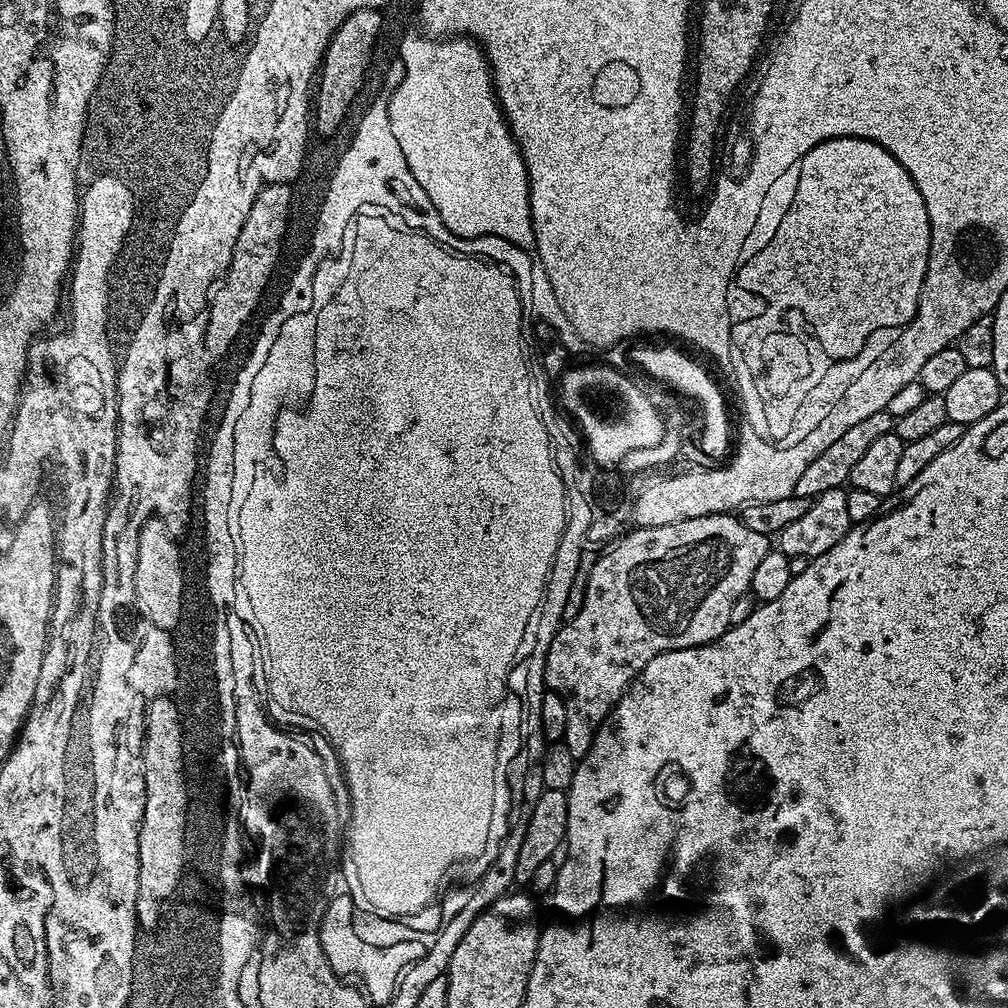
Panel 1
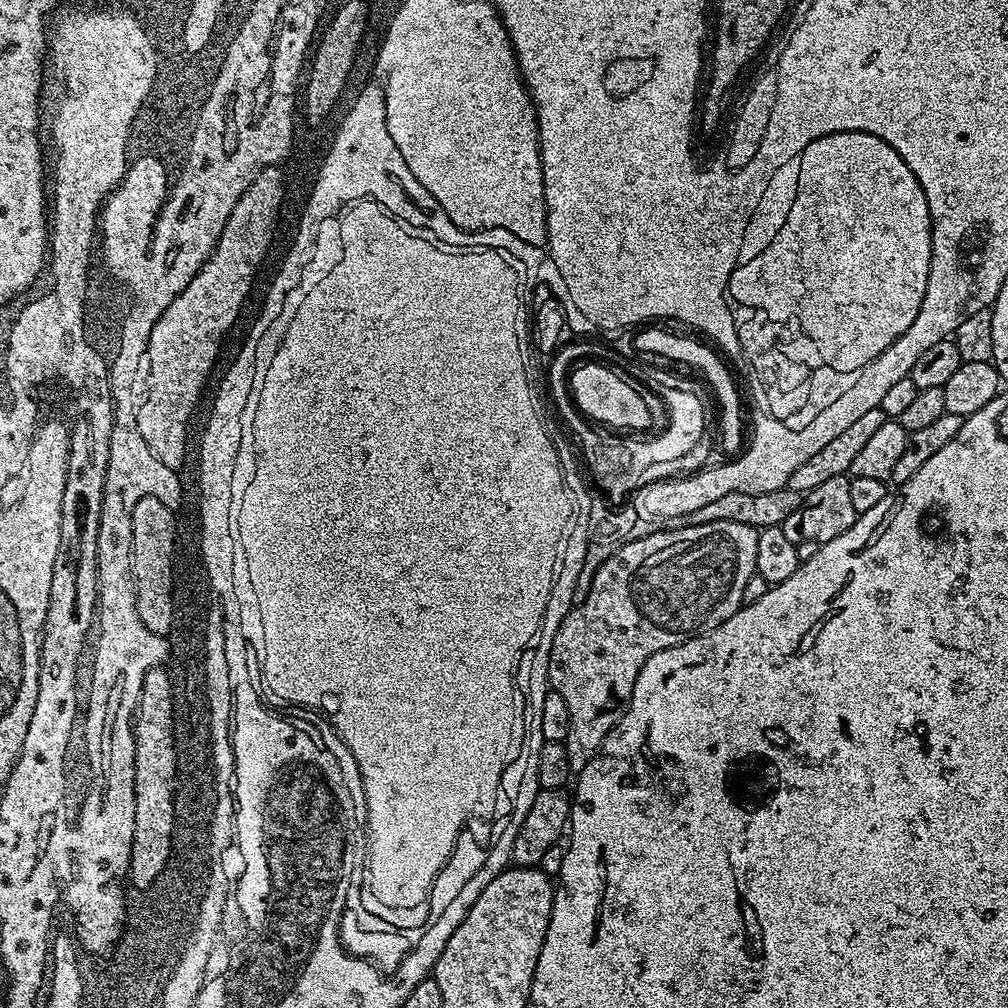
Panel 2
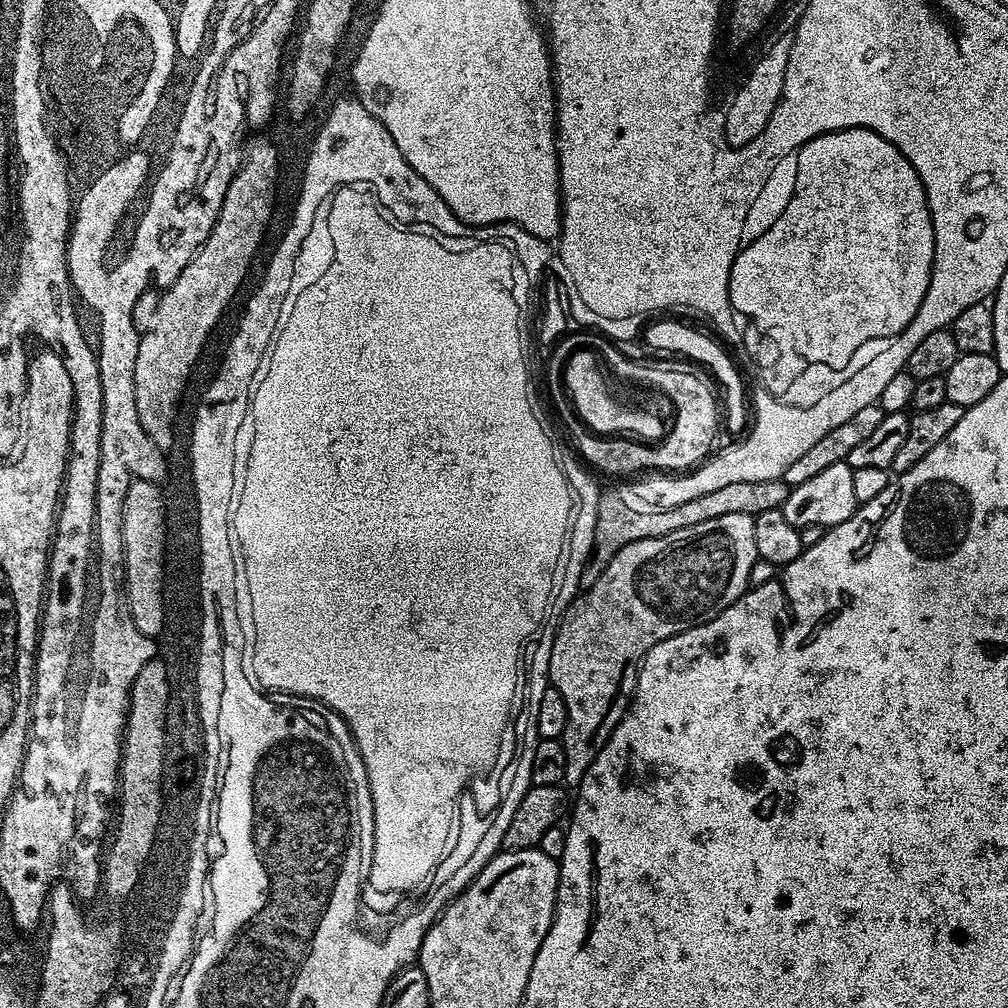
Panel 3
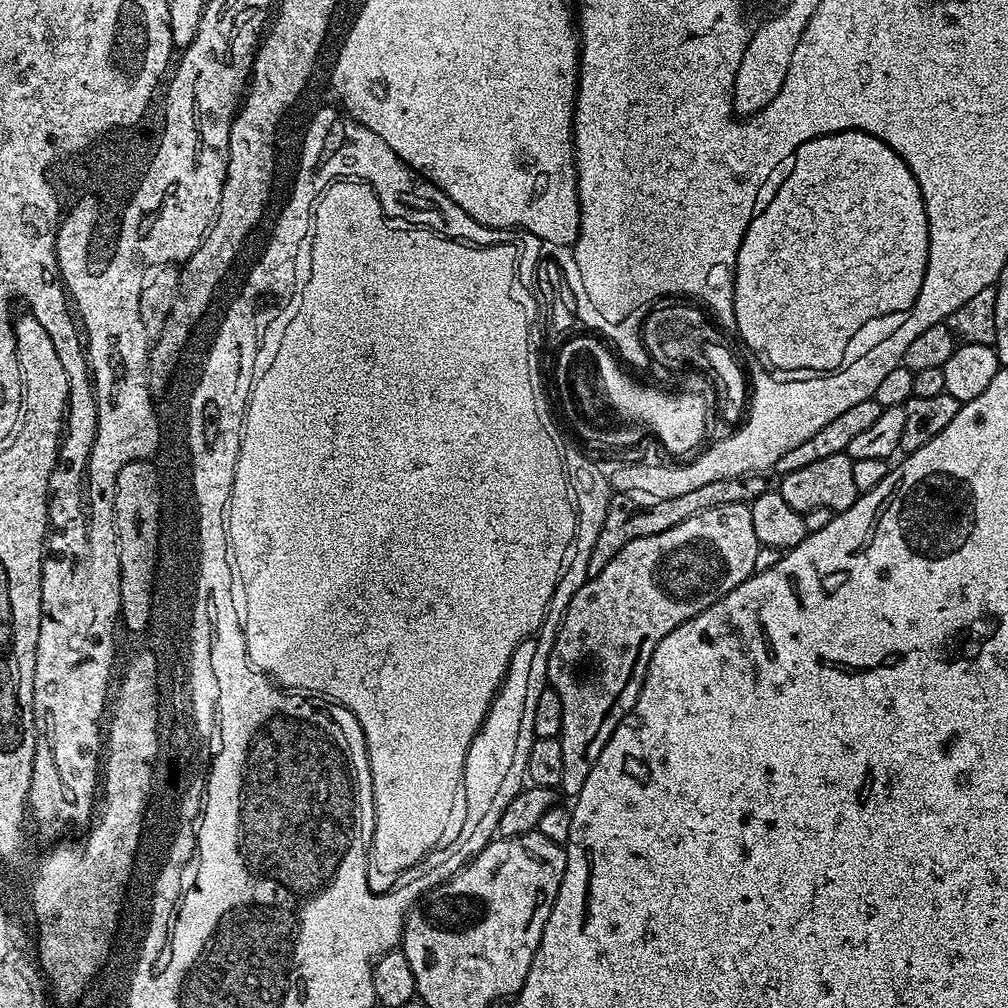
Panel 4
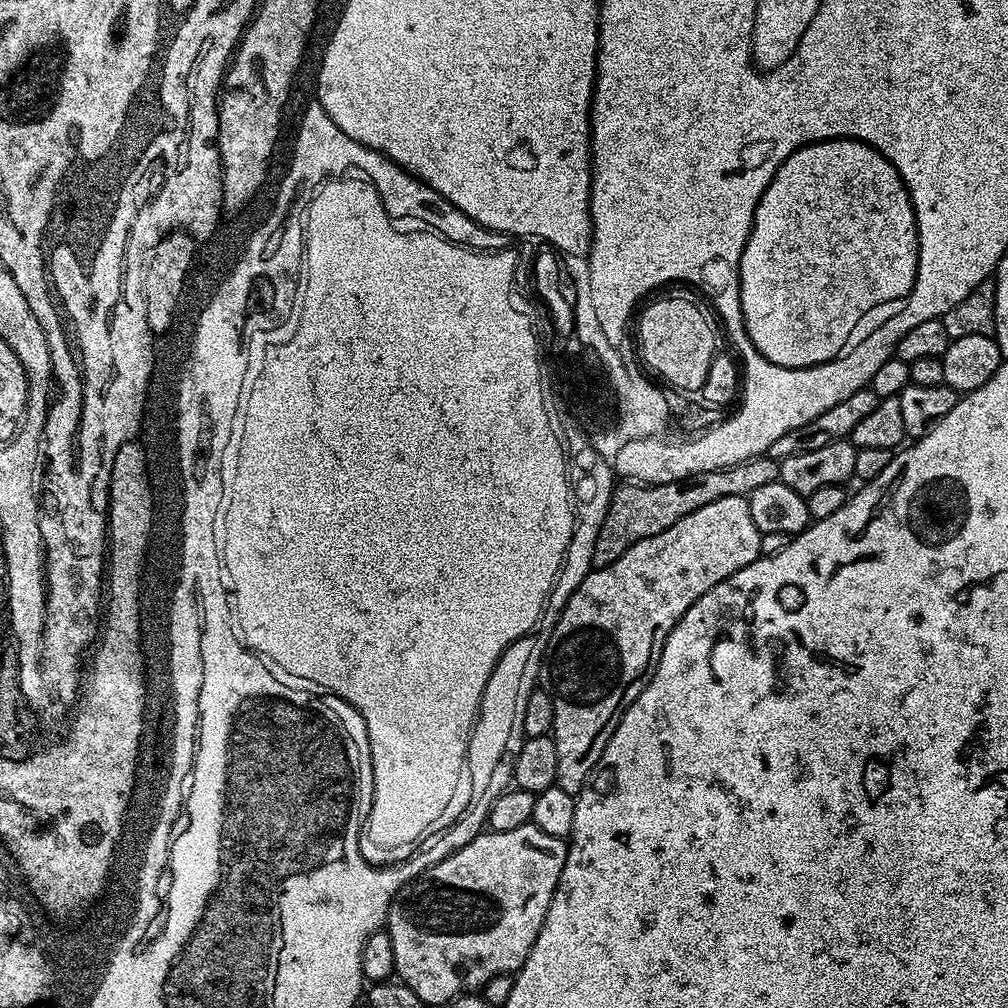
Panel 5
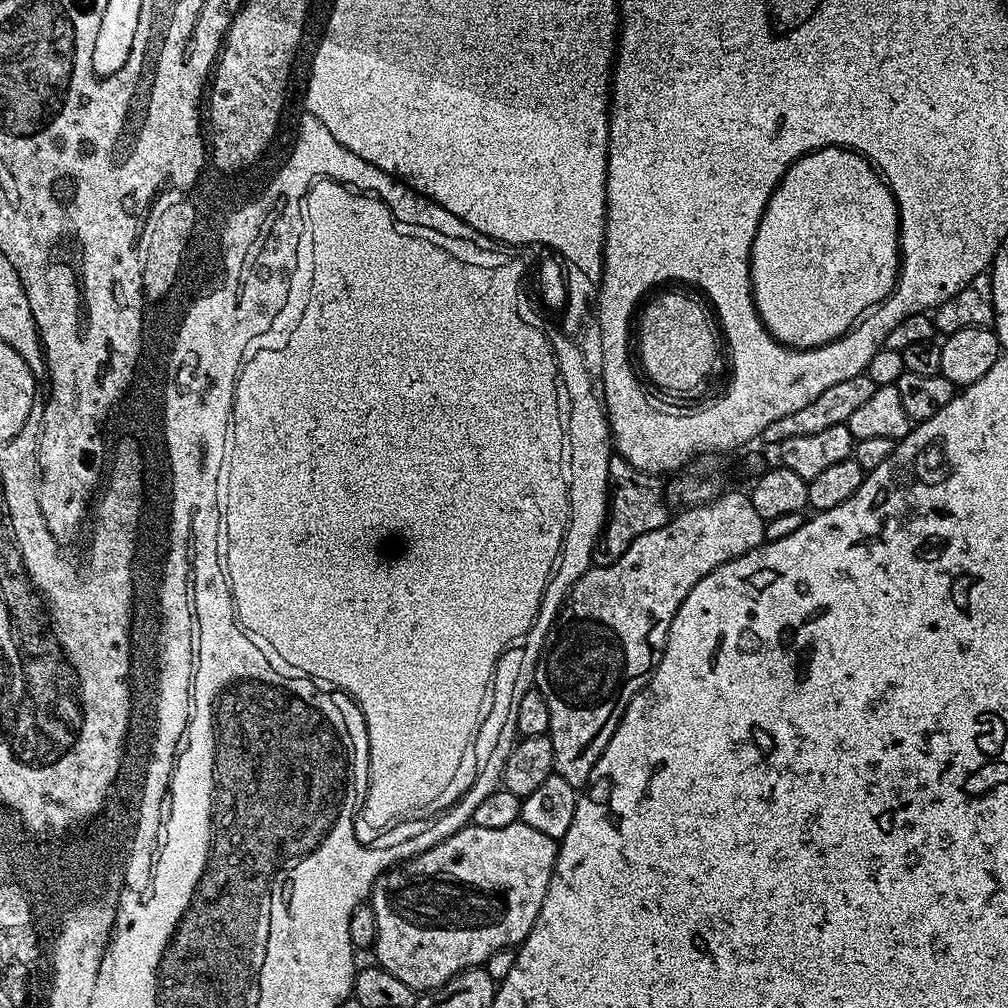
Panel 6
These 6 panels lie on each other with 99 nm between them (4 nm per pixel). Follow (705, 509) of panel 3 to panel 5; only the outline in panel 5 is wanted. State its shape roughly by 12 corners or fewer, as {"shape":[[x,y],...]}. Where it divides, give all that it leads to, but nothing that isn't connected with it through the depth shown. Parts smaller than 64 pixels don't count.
{"shape":[[767,454],[676,484],[620,482],[592,568],[718,498],[780,479]]}

